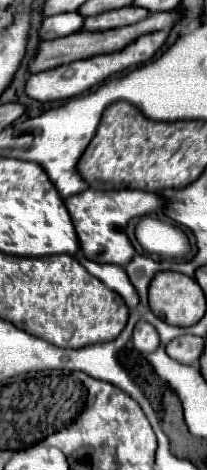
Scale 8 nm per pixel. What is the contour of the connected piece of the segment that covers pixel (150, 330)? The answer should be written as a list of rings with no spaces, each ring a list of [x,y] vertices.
[[[140,320],[134,328],[134,334],[132,334],[132,342],[134,342],[134,348],[142,354],[152,354],[154,350],[160,348],[160,336],[156,332],[156,328],[152,324],[148,324],[146,320]]]

